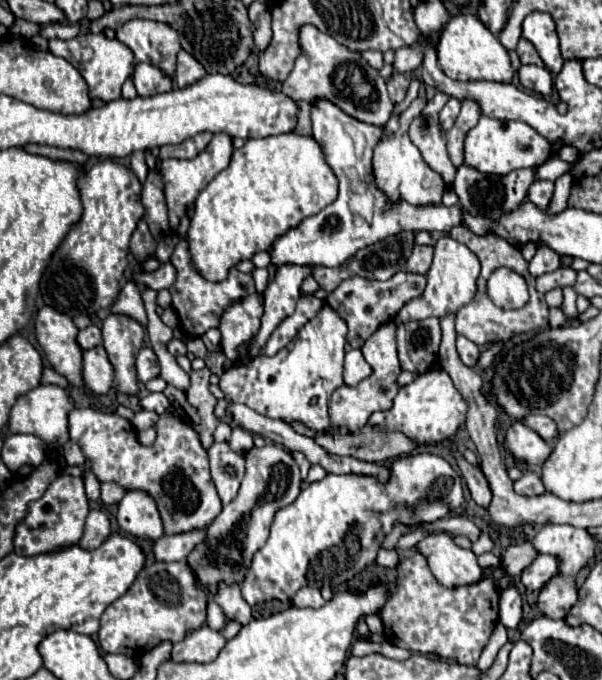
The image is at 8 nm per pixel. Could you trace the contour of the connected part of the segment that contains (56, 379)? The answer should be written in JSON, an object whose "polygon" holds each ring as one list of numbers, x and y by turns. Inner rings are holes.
{"polygon":[[46,368,46,370,44,370,42,384,56,384,56,386,68,388,68,380,66,380,62,374,58,374,54,368]]}

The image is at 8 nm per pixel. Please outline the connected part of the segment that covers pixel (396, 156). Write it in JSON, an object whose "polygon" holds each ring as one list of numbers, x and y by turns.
{"polygon":[[416,98,400,114,400,128,398,128,398,132,394,132,390,136,384,136,376,144,376,148,374,148,374,176,376,176,376,184,392,200,404,198,410,204,440,204,442,202,442,194,446,190,444,180,424,162,420,150,408,138,408,126,414,120,414,116,418,116,424,110,424,106,426,106,426,100]]}

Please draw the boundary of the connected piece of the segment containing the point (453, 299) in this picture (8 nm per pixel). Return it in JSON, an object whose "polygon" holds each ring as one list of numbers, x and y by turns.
{"polygon":[[442,236,434,246,434,262,428,270,428,286,422,294,422,298,412,300,398,312,396,322,402,320,424,320,430,316,442,318,448,312,458,312,458,308,466,306,476,292,476,278,480,274,480,262,472,250,468,250,466,244,460,244,458,240,450,236]]}

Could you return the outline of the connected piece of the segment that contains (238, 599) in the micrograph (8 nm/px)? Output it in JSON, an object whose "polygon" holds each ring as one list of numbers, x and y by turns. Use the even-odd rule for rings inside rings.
{"polygon":[[220,582,214,592,214,600,220,604,228,620,236,620,240,624,248,624,252,620,252,610,246,600,240,596,240,586,236,582,226,584]]}

